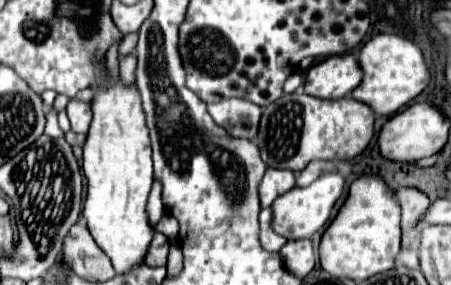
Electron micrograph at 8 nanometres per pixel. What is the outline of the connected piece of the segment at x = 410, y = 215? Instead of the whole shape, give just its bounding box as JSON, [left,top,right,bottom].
[394,187,430,245]

